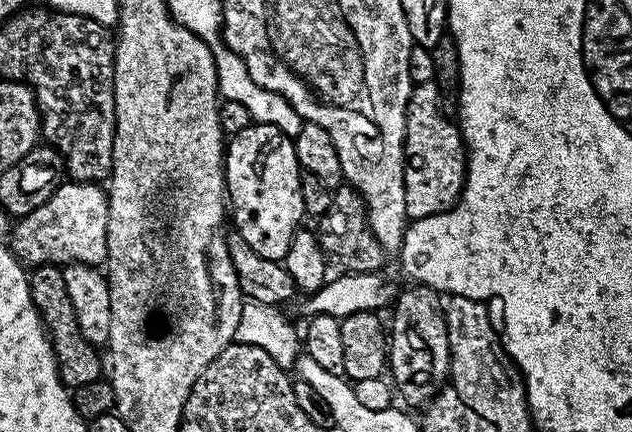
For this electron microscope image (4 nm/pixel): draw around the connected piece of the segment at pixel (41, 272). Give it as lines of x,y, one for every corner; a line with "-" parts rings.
37,265
32,268
29,275
29,288
31,289
31,301
35,305
35,309
41,315
41,321
45,324
45,330
49,332
49,339
53,342
53,352
57,358
57,371
61,374
61,382
70,389
76,389
79,385
87,385
91,381
102,378
103,371
101,371
101,359
103,363
103,355
101,355
98,348
91,341
87,341
87,337
83,337
83,329
79,329
79,321
75,321
75,308
71,306
71,297
67,297
67,284
63,282
63,270
57,265

